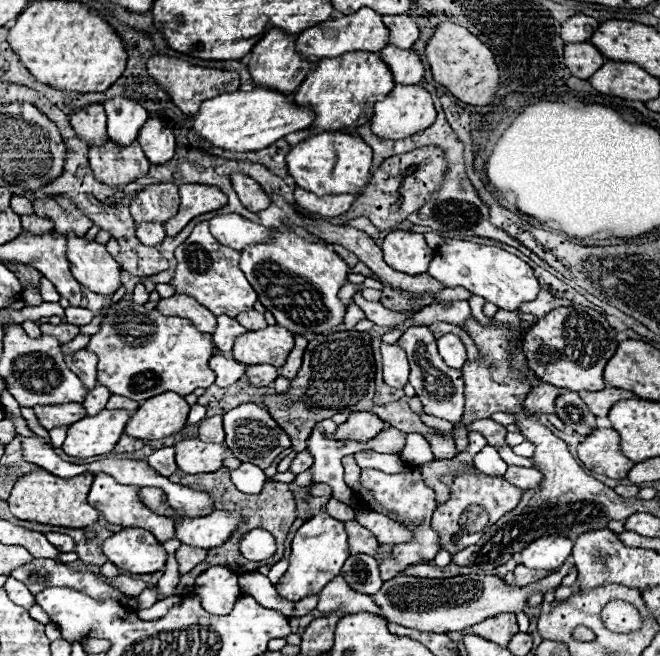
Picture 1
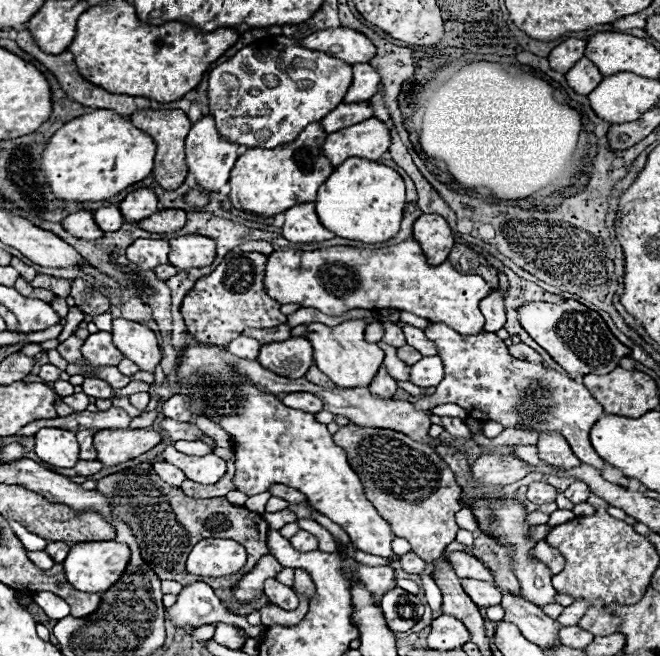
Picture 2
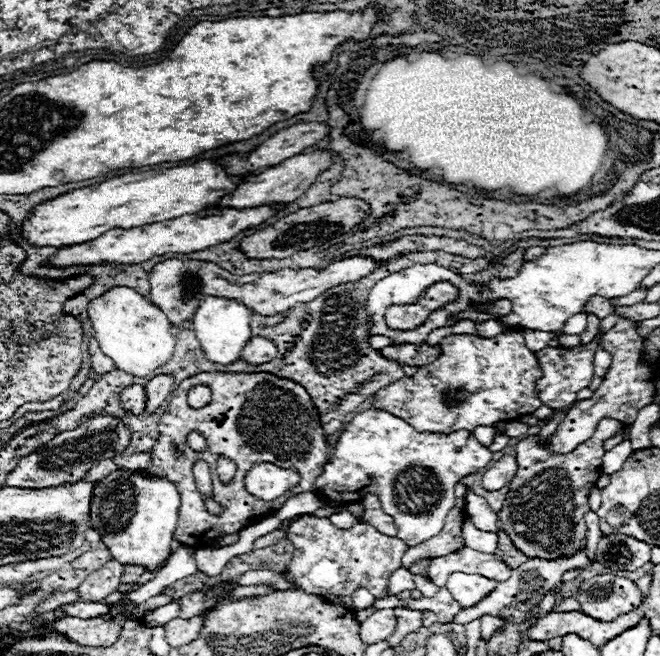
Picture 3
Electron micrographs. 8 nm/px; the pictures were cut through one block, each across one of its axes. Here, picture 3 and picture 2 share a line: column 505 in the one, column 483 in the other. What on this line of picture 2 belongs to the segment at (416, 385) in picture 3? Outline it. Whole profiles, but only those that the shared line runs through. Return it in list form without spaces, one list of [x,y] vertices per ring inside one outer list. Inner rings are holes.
[[[430,322],[426,336],[436,344],[438,356],[444,362],[444,380],[436,386],[432,396],[414,404],[418,410],[432,410],[438,404],[458,404],[474,420],[494,420],[504,428],[526,428],[538,434],[560,432],[584,464],[598,470],[606,468],[606,462],[600,460],[592,444],[588,444],[588,432],[604,412],[602,406],[592,400],[584,384],[544,364],[512,358],[506,344],[494,332],[462,336],[446,324]]]

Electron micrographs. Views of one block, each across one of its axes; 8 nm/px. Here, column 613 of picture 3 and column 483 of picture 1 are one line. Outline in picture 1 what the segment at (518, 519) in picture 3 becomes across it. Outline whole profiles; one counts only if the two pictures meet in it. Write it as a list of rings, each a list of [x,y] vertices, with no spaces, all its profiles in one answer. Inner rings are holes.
[[[490,418],[488,420],[474,420],[472,424],[466,424],[466,432],[480,432],[488,440],[488,444],[494,448],[508,446],[506,444],[506,432],[508,432],[506,426],[496,424]]]

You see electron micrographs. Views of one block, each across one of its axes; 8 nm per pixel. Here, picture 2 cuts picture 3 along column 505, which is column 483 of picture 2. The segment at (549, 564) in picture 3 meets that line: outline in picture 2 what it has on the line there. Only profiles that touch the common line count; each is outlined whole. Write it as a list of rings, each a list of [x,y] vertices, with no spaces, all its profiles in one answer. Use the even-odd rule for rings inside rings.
[[[464,578],[462,580],[464,590],[468,592],[468,596],[472,598],[472,602],[480,608],[488,608],[488,606],[496,606],[500,604],[502,592],[492,584],[492,582],[484,582],[484,580],[474,580],[474,578]]]

